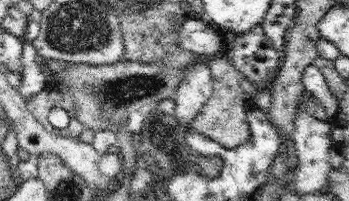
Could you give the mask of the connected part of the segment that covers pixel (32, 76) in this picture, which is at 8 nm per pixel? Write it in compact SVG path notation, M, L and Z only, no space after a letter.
M23 39L22 46L21 63L23 69L20 73L21 82L18 90L24 101L28 103L29 99L32 99L49 86L46 82L48 73L44 72L43 59L33 47L33 43L30 40Z

